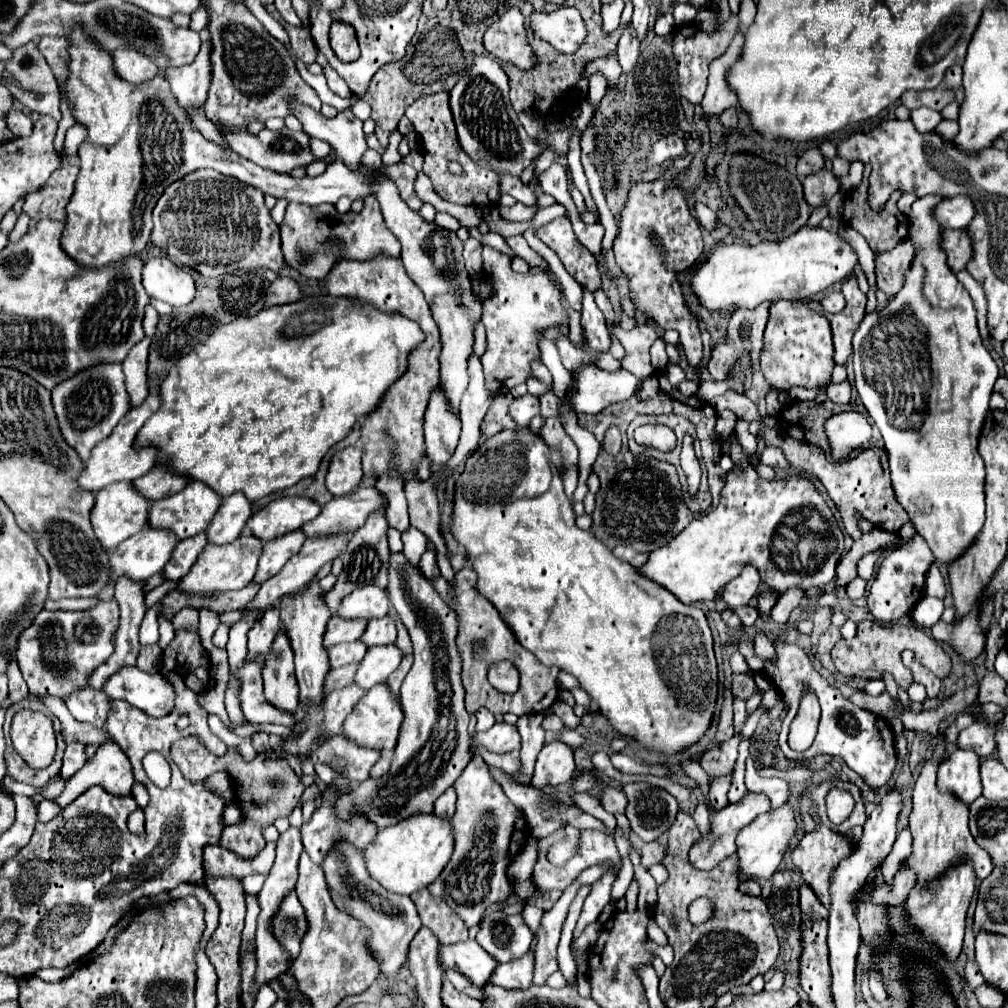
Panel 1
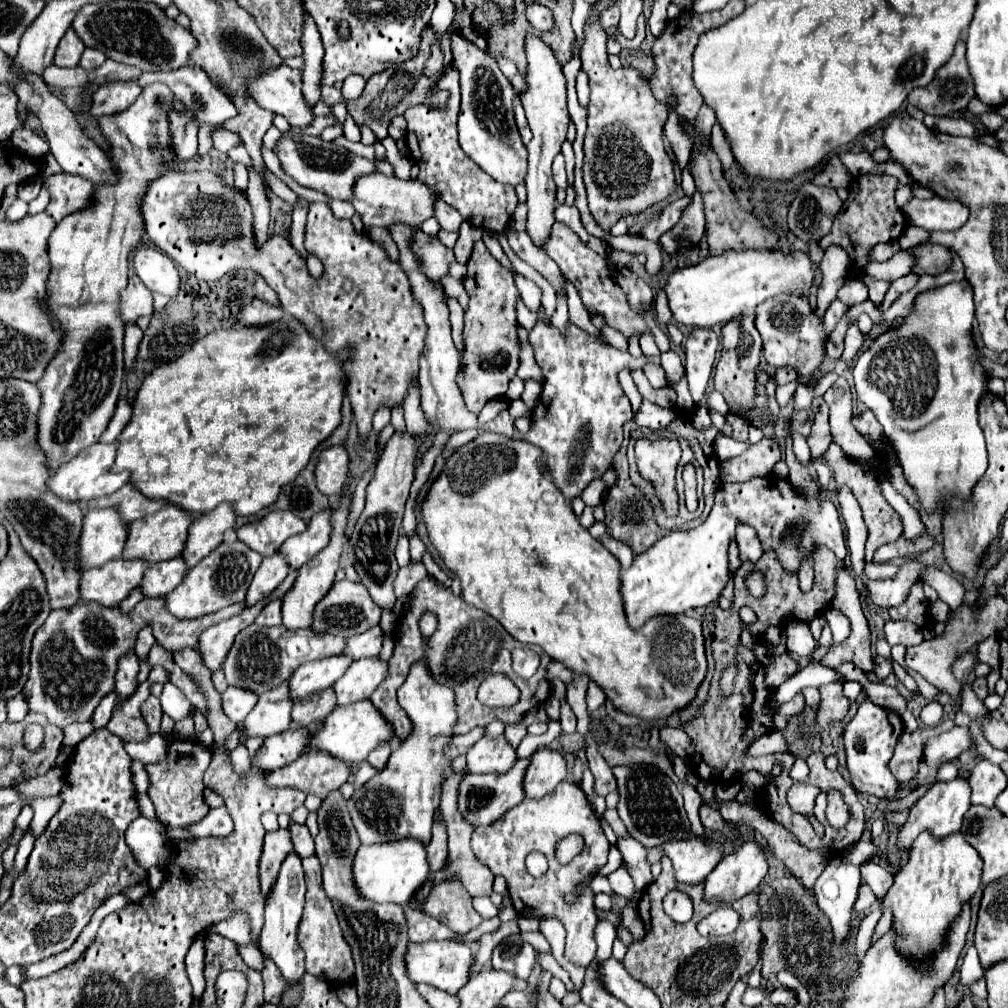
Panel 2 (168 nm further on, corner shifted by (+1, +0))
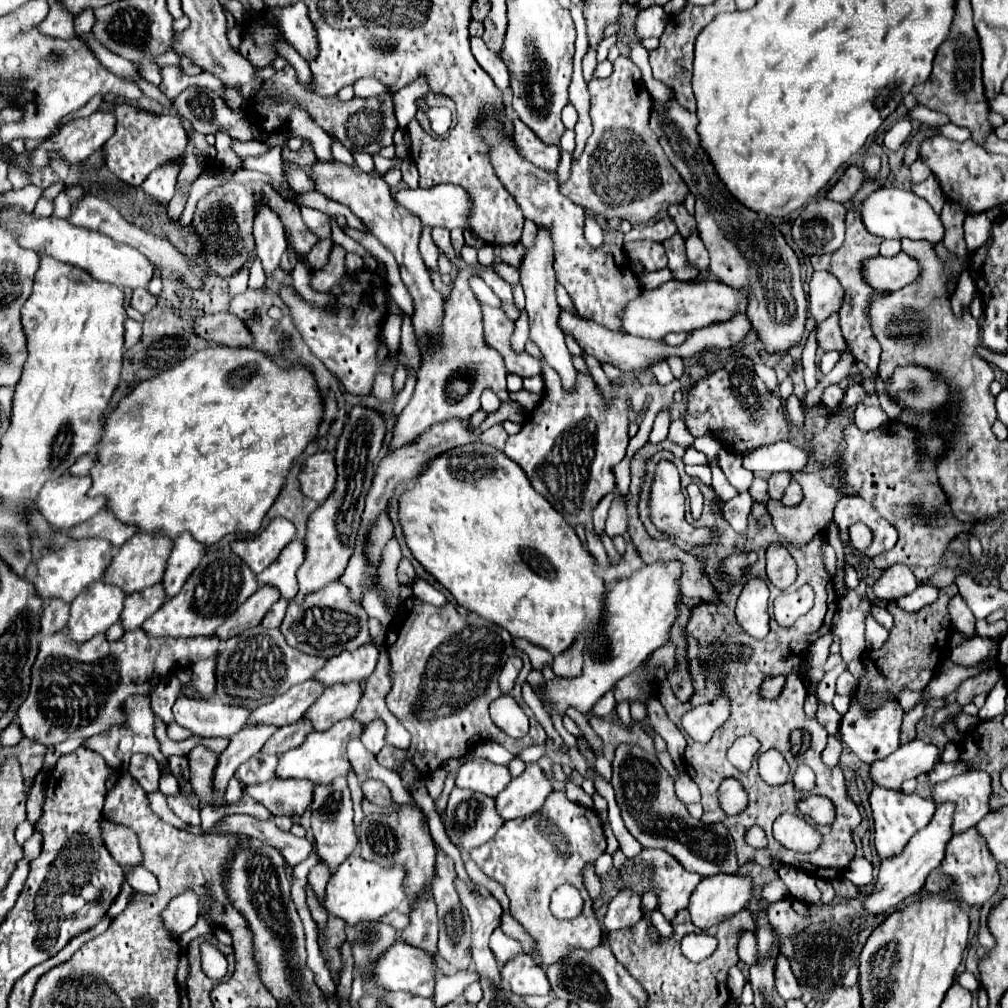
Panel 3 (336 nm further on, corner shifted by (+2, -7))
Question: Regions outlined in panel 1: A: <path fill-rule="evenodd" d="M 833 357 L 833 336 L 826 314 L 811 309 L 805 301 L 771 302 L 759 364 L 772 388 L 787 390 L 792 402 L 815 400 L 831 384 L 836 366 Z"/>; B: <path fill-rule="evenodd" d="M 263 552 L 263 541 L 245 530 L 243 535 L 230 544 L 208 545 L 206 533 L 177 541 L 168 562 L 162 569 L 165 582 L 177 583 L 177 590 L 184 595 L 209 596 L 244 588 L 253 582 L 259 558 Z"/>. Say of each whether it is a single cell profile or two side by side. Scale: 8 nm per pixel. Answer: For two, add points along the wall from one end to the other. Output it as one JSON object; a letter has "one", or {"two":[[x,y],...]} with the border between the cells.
{"A":{"two":[[823,388],[821,386],[818,388],[793,386],[786,389]]},"B":{"two":[[207,544],[197,555],[193,566],[176,582]]}}

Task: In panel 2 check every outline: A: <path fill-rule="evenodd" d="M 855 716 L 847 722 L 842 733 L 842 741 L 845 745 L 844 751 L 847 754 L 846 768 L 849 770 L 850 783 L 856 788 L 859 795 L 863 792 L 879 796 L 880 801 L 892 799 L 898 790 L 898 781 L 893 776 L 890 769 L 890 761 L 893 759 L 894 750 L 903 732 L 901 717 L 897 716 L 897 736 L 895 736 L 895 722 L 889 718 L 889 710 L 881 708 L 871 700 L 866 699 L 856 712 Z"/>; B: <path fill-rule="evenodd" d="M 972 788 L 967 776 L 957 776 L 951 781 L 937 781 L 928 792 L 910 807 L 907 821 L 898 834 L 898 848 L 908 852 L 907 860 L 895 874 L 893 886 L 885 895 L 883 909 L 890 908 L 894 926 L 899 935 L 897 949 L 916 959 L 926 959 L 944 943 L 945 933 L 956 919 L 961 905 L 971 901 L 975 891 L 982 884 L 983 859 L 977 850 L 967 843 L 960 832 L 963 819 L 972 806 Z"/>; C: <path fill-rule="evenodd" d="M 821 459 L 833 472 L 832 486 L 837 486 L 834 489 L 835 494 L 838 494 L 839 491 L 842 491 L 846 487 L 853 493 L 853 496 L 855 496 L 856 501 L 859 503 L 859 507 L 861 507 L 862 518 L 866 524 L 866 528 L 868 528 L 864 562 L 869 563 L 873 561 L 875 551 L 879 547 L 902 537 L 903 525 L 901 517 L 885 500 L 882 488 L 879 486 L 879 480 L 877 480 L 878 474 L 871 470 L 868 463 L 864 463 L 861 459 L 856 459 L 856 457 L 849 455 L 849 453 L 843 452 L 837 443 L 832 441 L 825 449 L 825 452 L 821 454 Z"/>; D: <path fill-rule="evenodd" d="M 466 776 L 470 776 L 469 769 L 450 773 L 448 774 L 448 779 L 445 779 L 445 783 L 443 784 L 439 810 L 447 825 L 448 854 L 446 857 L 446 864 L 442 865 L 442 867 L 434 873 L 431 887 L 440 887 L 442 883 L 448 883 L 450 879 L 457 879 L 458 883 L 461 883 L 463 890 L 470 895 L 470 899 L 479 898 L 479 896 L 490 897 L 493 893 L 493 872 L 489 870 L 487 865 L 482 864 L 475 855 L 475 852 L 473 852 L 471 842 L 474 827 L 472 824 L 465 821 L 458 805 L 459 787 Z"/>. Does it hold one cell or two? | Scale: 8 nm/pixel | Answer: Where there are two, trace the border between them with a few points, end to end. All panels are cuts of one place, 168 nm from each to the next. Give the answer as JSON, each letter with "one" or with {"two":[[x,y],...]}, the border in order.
{"A":"one","B":{"two":[[959,831],[938,836],[928,829],[923,829],[914,838],[907,851]]},"C":"one","D":"one"}

